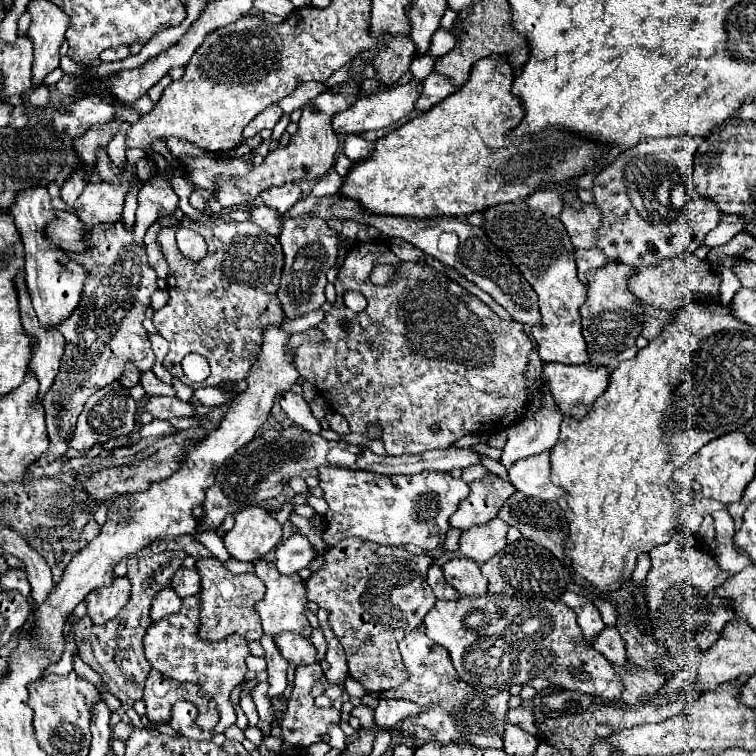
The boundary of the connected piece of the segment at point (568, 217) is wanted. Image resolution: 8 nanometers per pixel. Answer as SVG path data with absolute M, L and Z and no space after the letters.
M582 204L580 210L574 210L572 206L562 208L560 222L564 224L574 248L592 248L596 230L600 228L600 212L592 204Z

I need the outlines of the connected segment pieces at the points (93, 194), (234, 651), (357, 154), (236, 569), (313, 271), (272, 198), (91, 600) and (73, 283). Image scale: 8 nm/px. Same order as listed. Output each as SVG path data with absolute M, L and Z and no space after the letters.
M110 182L88 184L80 198L74 202L78 218L92 230L102 224L112 224L122 218L127 186L114 186Z
M200 594L184 598L178 614L172 614L170 618L162 618L162 622L152 622L152 626L146 630L146 636L144 636L144 656L152 664L152 668L156 668L166 678L184 682L184 670L186 670L188 680L204 688L204 692L216 702L220 720L214 730L206 732L196 728L194 724L182 724L180 728L180 732L186 738L210 740L214 734L224 732L236 722L236 712L230 702L230 692L242 682L244 674L248 672L244 660L250 654L250 650L248 650L248 642L238 634L230 634L230 638L224 638L220 642L200 640L198 626L200 626Z
M348 136L346 142L344 142L344 150L342 152L356 164L356 162L368 158L372 150L374 150L372 142L366 142L364 138L358 138L358 136Z
M233 557L225 562L224 565L233 574L252 572L254 570L254 564L252 562L241 562Z
M316 216L306 218L290 218L284 222L280 232L280 244L284 250L284 272L278 290L278 300L284 308L286 318L298 318L310 310L320 310L326 302L324 286L326 286L326 270L336 262L338 256L338 240L336 232L326 224L326 220Z
M284 184L280 188L268 188L260 194L260 198L264 200L266 206L278 210L280 214L286 214L300 198L302 198L302 190L298 184Z
M126 576L116 578L108 588L98 588L90 592L86 596L90 620L94 624L106 624L126 606L128 598L130 598L130 580Z
M32 188L18 194L16 204L10 208L16 228L20 230L24 250L26 250L26 288L34 304L34 312L42 326L48 330L58 328L62 320L66 320L82 298L82 286L86 282L88 270L82 264L72 262L68 252L62 252L54 242L46 240L42 230L46 230L46 222L54 218L54 208L50 204L50 194L46 188Z

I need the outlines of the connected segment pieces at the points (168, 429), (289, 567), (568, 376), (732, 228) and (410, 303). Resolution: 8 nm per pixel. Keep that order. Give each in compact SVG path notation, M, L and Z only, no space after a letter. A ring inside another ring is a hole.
M154 420L150 424L142 424L140 434L144 438L146 436L172 436L172 434L178 434L178 430L170 422L166 422L166 420Z
M296 532L276 548L276 568L280 574L294 574L306 568L314 556L310 542Z
M544 364L542 376L548 380L552 396L562 414L584 418L588 406L606 392L612 368L608 366L566 366Z
M722 216L718 222L718 228L710 230L710 234L706 234L702 246L706 248L718 248L726 242L730 242L738 232L744 230L744 218L740 216Z
M358 242L352 246L352 250L348 252L340 274L334 282L338 298L336 304L332 304L332 308L326 312L324 320L318 324L318 328L324 332L324 342L322 344L302 344L300 348L296 348L296 360L294 366L300 372L300 376L304 376L310 384L316 386L318 394L326 396L328 404L332 406L332 410L336 410L338 414L342 414L346 418L346 422L350 424L350 432L358 432L364 434L368 422L376 422L382 428L382 442L384 448L390 456L400 456L400 454L422 454L426 450L434 450L434 448L448 448L450 444L454 444L456 440L460 440L466 434L498 434L504 428L512 426L518 418L522 418L528 410L528 398L526 398L526 384L524 384L524 370L528 364L528 354L532 350L532 342L530 338L522 332L522 324L514 322L514 320L502 320L498 314L494 314L480 298L472 296L468 290L464 290L462 286L458 286L456 282L452 282L450 278L446 278L446 274L436 272L432 266L418 266L418 262L402 262L396 258L396 254L390 250L388 242ZM380 264L388 264L396 268L396 274L388 280L386 286L376 286L370 282L370 272L380 266ZM348 290L360 292L366 300L368 300L368 308L364 312L352 312L346 308L344 304L344 294ZM342 320L348 322L348 330L342 328ZM432 426L438 426L438 430L432 430Z

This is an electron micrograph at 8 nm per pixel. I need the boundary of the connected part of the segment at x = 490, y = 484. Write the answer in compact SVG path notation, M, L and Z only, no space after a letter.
M488 474L468 484L470 494L462 500L456 514L450 518L450 526L468 530L470 526L492 520L504 502L514 494L514 486L496 474Z

